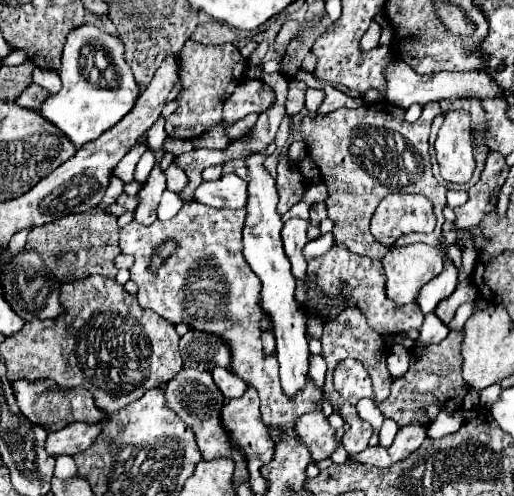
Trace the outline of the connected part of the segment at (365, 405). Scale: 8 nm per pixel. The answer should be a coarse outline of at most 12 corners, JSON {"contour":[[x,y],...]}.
{"contour":[[363,398],[356,409],[361,419],[374,429],[369,445],[378,445],[379,429],[384,421],[371,399]]}

